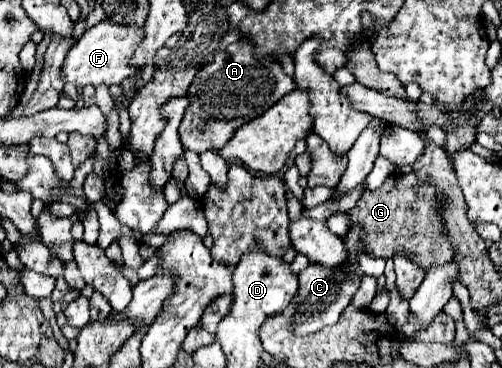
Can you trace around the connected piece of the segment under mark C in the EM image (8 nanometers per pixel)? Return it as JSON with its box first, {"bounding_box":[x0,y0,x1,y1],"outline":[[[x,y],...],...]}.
{"bounding_box":[293,227,365,335],"outline":[[[349,227],[349,231],[343,235],[343,243],[345,243],[345,249],[349,251],[349,267],[321,267],[319,263],[309,263],[309,267],[297,275],[299,277],[299,291],[297,291],[299,305],[297,305],[295,327],[293,327],[297,335],[311,335],[325,325],[337,323],[339,315],[357,293],[359,283],[365,275],[359,265],[359,251],[365,253],[365,243],[361,243],[361,227]]]}

